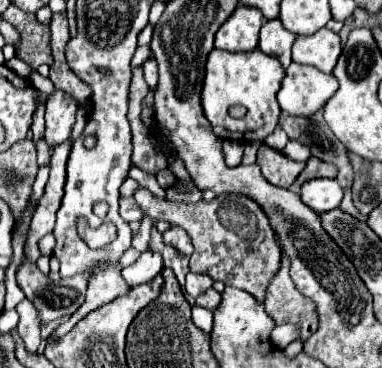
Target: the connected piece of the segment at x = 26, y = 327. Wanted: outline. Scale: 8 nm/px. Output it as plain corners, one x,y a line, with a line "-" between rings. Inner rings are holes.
22,300
16,306
18,314
20,314
20,322
18,322
18,334
24,340
28,352
38,352
40,348
40,326
38,326
38,316
34,316
34,306
28,300

